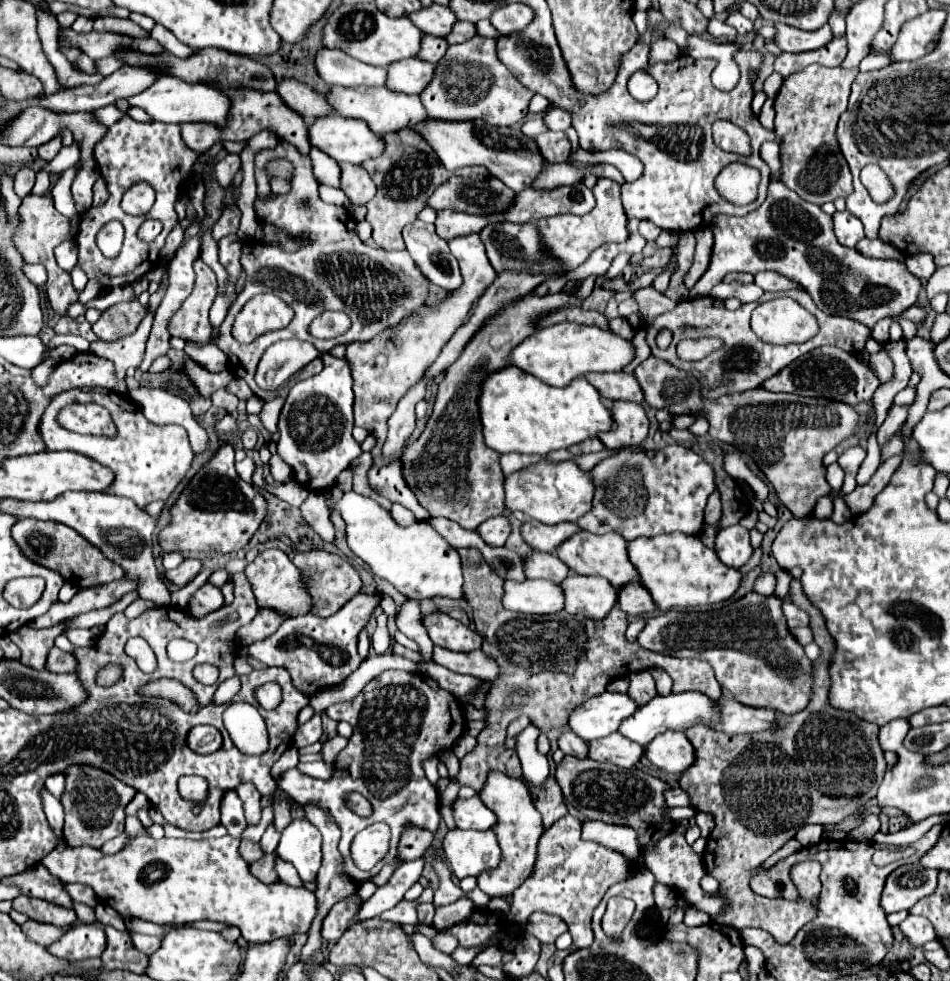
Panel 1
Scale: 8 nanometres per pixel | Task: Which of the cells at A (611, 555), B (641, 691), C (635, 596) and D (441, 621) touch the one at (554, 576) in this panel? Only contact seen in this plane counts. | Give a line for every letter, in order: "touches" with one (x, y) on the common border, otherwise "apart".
A: touches (562, 561)
B: apart
C: apart
D: apart

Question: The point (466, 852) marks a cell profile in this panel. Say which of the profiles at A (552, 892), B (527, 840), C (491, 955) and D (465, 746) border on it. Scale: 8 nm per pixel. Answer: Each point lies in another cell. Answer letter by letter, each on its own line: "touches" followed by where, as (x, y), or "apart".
A: apart
B: touches (500, 854)
C: apart
D: apart

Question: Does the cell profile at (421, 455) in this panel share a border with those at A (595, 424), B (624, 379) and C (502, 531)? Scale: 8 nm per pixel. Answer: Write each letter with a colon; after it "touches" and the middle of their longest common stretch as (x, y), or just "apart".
A: touches (478, 410)
B: apart
C: touches (488, 519)

